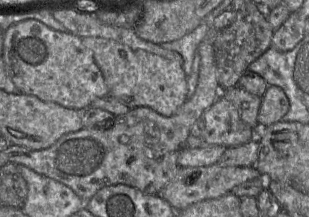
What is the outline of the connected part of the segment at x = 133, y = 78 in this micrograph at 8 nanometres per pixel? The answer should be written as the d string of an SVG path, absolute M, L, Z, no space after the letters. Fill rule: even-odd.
M84 37L81 39L82 43L92 51L110 94L131 109L149 107L165 117L170 117L187 100L187 76L182 62L169 60L141 49L132 49L106 38Z

